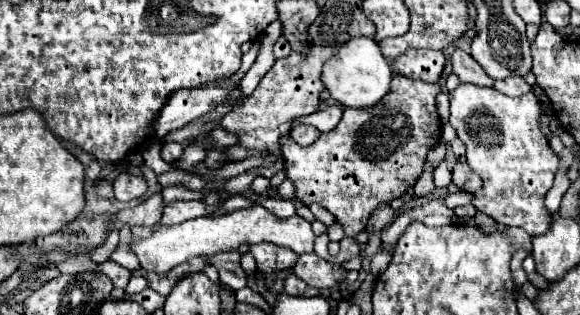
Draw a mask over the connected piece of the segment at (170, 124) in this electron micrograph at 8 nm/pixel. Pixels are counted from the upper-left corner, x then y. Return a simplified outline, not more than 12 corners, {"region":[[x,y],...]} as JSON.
{"region":[[219,86],[177,90],[153,124],[155,138],[223,104]]}

